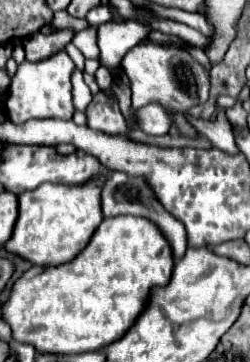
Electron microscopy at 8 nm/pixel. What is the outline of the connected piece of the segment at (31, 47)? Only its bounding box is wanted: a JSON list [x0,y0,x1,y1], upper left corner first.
[24,29,74,61]

